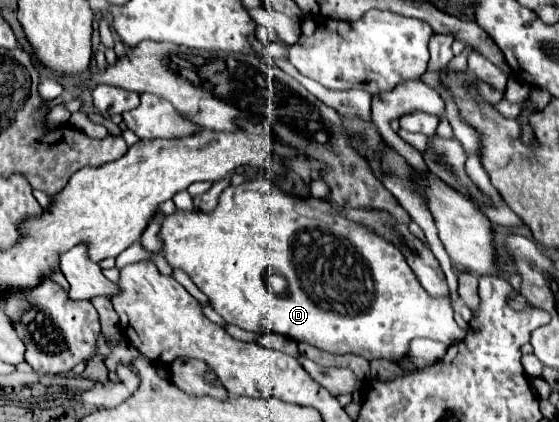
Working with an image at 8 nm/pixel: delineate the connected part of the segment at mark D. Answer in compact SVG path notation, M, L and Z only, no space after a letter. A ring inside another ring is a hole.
M258 178L254 182L244 182L240 186L228 186L218 200L218 206L208 212L176 212L168 218L162 220L160 224L160 234L162 238L162 254L164 260L172 266L172 268L180 268L184 270L190 280L200 288L200 292L204 292L212 304L212 308L228 322L234 324L242 330L248 332L256 332L256 334L266 334L266 332L276 332L282 336L288 336L296 342L306 342L318 350L330 352L330 354L358 354L362 358L366 358L368 362L372 360L390 360L390 362L398 362L410 348L410 342L414 338L430 338L430 340L438 340L444 342L446 346L452 346L456 342L462 340L464 332L460 330L460 326L454 322L454 312L452 312L452 304L450 298L432 298L430 294L426 294L426 290L420 286L420 282L416 280L416 276L412 276L412 270L408 268L408 264L404 264L400 252L396 252L396 248L392 244L388 244L386 240L380 240L380 236L372 236L372 232L368 232L368 228L360 228L360 224L352 224L350 220L344 220L342 216L338 218L330 208L326 200L318 200L318 198L306 198L306 200L298 200L286 192L282 192L280 188L276 188L272 184L272 180L268 178ZM272 272L278 272L280 276L284 276L288 280L288 294L276 298L272 294L272 290L268 288L268 276Z

